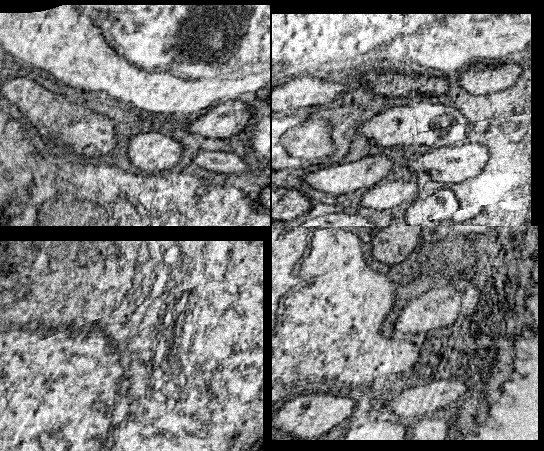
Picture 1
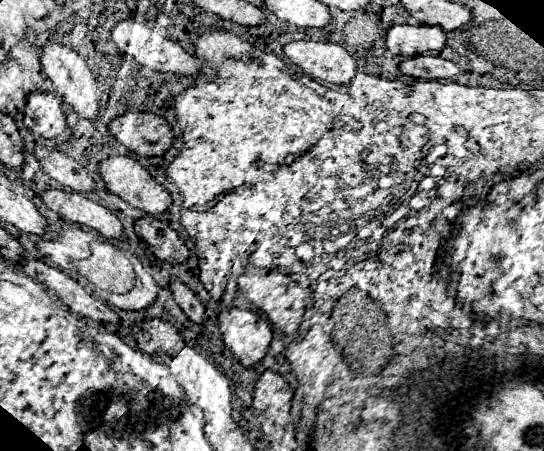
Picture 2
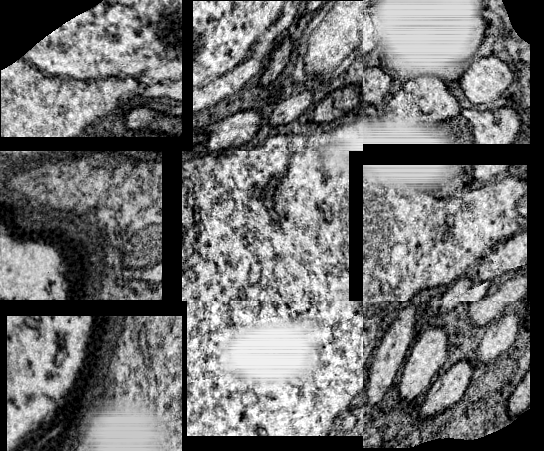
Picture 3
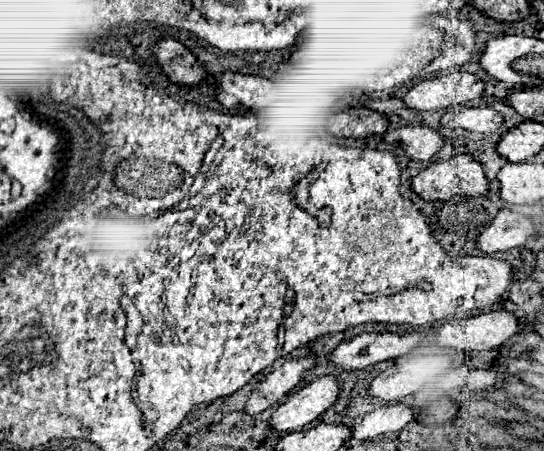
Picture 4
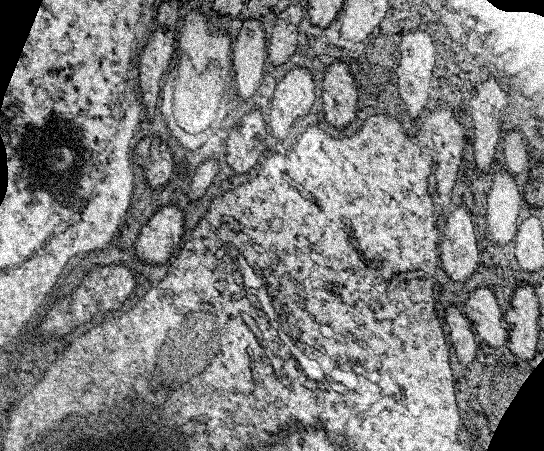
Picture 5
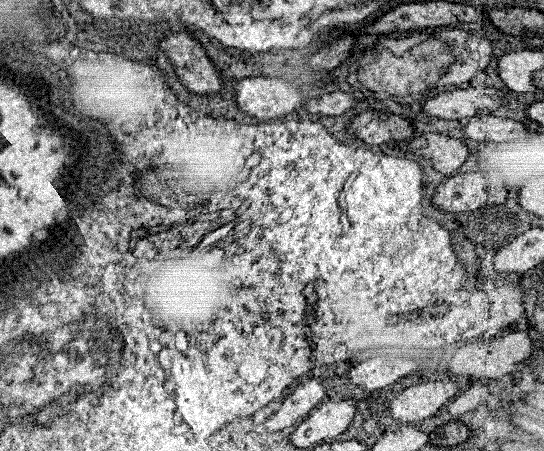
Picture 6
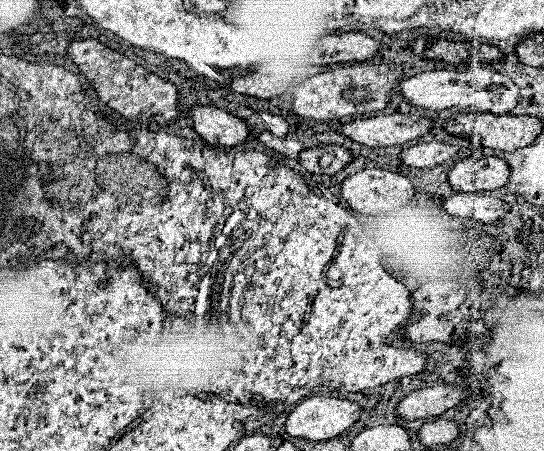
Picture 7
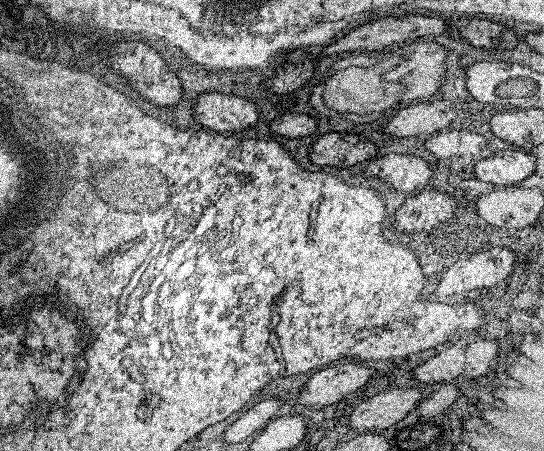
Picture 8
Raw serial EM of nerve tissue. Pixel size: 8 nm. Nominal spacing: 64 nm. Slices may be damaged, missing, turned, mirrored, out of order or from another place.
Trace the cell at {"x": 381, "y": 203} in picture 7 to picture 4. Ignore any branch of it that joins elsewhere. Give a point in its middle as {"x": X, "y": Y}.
{"x": 422, "y": 143}

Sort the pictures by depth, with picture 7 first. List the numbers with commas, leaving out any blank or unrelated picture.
7, 1, 2, 5, 8, 6, 4, 3

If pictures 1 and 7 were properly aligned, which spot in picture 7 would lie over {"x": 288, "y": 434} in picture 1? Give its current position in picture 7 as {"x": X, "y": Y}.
{"x": 306, "y": 432}

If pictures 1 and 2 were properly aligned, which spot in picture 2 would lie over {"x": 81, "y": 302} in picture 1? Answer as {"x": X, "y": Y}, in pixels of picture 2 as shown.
{"x": 404, "y": 292}

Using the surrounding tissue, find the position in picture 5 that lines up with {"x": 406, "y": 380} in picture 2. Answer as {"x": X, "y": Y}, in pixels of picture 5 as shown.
{"x": 143, "y": 418}

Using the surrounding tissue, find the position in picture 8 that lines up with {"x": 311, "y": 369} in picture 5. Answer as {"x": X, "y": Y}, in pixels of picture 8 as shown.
{"x": 151, "y": 303}

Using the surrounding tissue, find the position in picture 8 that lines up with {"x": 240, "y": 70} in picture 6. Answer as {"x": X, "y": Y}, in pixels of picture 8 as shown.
{"x": 214, "y": 86}

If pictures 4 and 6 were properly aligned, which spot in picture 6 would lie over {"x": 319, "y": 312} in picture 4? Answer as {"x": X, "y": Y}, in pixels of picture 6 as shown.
{"x": 349, "y": 325}

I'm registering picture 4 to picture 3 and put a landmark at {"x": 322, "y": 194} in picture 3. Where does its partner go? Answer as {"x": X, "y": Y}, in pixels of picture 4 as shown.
{"x": 338, "y": 199}

